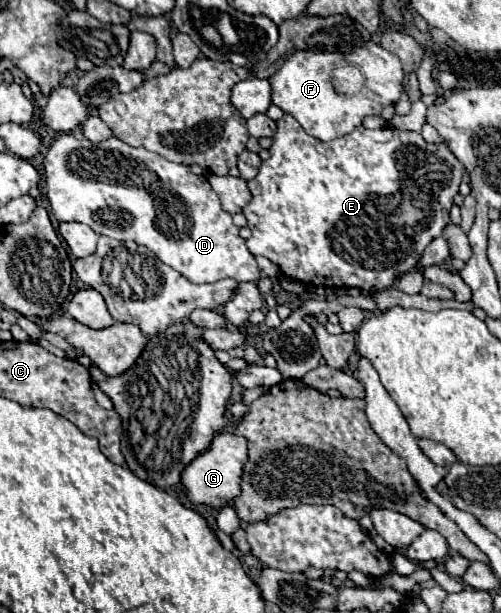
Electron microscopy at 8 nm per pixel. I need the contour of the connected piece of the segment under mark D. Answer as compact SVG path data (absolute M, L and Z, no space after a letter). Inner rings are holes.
M71 133L55 139L43 165L47 197L59 221L79 221L99 235L145 245L193 283L215 283L225 277L257 281L261 277L255 257L239 237L231 215L223 211L217 193L203 175L195 175L187 165L171 163L143 147L131 147L117 137L91 143L77 141Z

